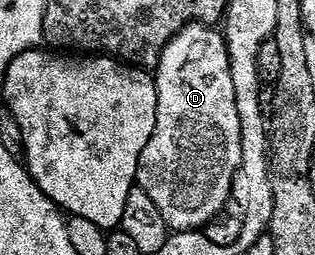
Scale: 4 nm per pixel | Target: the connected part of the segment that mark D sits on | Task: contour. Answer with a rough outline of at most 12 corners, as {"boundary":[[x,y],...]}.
{"boundary":[[221,30],[156,68],[137,186],[171,232],[227,210],[242,164]]}

